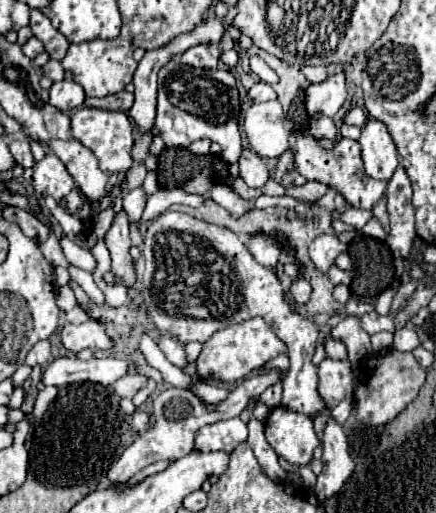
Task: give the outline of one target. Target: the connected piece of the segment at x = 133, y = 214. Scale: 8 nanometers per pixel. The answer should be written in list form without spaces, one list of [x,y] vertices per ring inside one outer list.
[[[143,188],[127,192],[123,198],[123,210],[125,210],[129,222],[133,222],[135,226],[141,226],[141,216],[143,216],[145,204],[147,204],[147,194]]]

